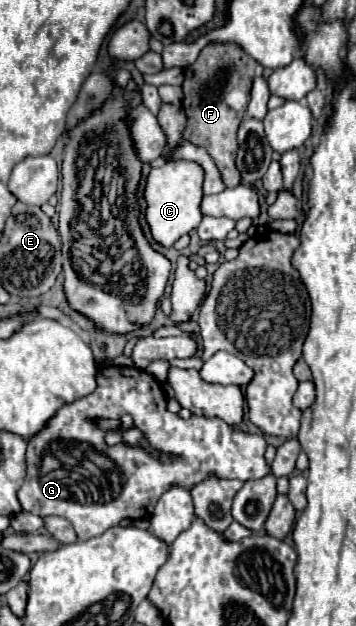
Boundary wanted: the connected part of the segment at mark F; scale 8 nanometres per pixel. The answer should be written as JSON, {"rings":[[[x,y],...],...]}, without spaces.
{"rings":[[[208,44],[200,50],[198,60],[184,68],[184,112],[188,116],[188,124],[184,130],[184,138],[196,146],[204,146],[212,160],[216,162],[222,182],[226,188],[234,188],[240,184],[240,174],[234,166],[236,160],[236,132],[244,118],[248,104],[228,102],[228,96],[234,94],[250,94],[252,80],[256,72],[256,62],[236,44]]]}

